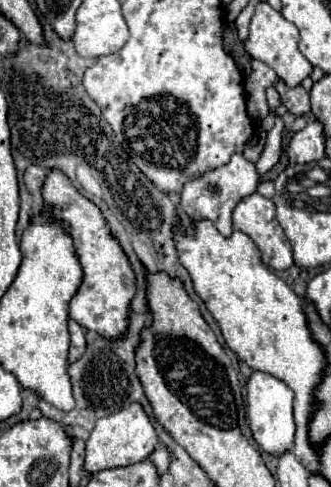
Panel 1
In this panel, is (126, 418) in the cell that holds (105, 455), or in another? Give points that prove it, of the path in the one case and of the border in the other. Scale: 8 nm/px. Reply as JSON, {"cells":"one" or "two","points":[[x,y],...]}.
{"cells":"one","points":[[123,441]]}

